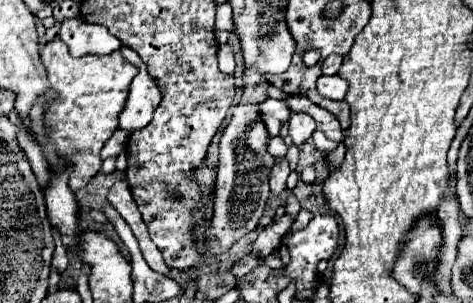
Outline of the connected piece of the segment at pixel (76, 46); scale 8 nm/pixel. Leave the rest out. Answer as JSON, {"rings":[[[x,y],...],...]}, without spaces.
{"rings":[[[66,19],[60,27],[58,37],[70,47],[74,57],[108,55],[122,47],[122,43],[110,35],[104,25],[88,23],[84,19]]]}

